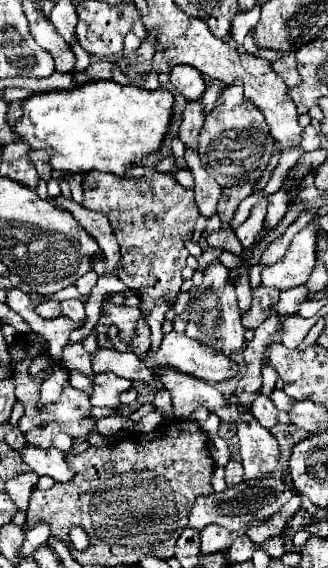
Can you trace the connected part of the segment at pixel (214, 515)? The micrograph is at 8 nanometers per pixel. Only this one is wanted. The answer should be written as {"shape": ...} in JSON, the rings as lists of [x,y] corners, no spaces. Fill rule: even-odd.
{"shape":[[[275,478],[247,480],[233,488],[227,488],[225,492],[213,492],[211,496],[201,496],[195,502],[195,508],[191,508],[189,526],[195,530],[201,530],[207,524],[219,524],[229,532],[239,532],[239,530],[245,530],[257,518],[269,518],[277,514],[291,496],[293,496],[291,488],[281,480],[275,480]]]}

